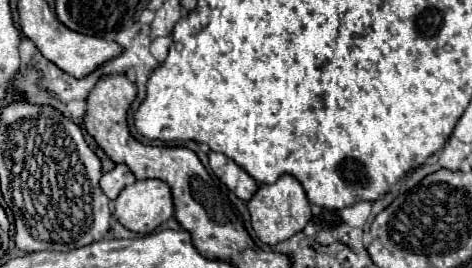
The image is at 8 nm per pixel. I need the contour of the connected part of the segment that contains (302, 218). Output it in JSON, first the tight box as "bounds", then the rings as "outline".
{"bounds":[247,175,311,245],"outline":[[[281,175],[273,185],[259,185],[255,195],[247,201],[247,211],[251,215],[251,227],[261,243],[277,245],[291,235],[303,231],[311,219],[311,207],[301,183],[291,175]]]}

